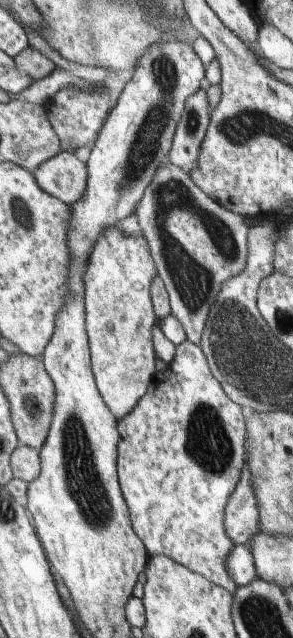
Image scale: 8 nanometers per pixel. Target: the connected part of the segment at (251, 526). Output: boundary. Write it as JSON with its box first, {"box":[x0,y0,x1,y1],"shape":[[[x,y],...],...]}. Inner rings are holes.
{"box":[223,453,260,546],"shape":[[[244,453],[244,463],[242,463],[238,483],[224,508],[223,525],[226,537],[234,543],[234,546],[249,544],[260,527],[258,505],[252,493],[250,471],[246,467],[246,453]]]}

